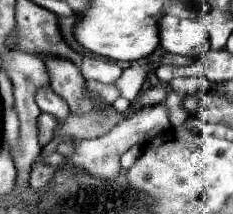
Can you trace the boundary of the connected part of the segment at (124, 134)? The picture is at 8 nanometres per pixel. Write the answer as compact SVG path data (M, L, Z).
M155 103L155 105L149 105L149 107L137 109L135 113L123 117L117 123L117 127L113 127L103 137L77 143L77 153L73 157L69 157L69 163L89 171L91 175L97 175L97 177L103 177L103 179L111 179L121 169L121 165L119 165L121 153L125 153L133 145L143 145L143 143L151 141L155 135L159 135L159 133L163 133L167 129L169 129L169 109L167 109L165 103Z

